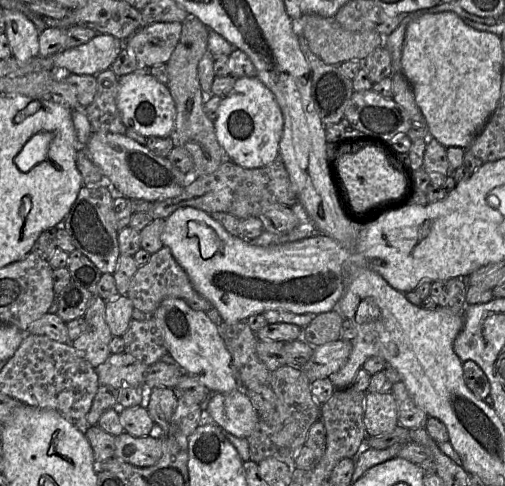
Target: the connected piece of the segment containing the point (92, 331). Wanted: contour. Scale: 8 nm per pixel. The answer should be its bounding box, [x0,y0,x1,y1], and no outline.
[70,295,113,368]

